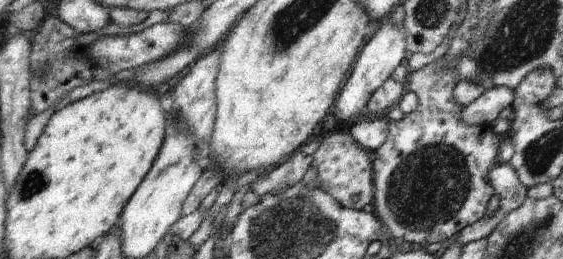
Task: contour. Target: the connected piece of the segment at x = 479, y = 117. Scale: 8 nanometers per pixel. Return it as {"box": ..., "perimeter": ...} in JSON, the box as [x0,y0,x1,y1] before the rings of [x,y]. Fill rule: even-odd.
{"box":[462,86,515,125],"perimeter":[[[501,86],[488,89],[478,100],[469,104],[462,111],[462,120],[468,124],[490,125],[500,116],[504,108],[515,102],[515,90]]]}

